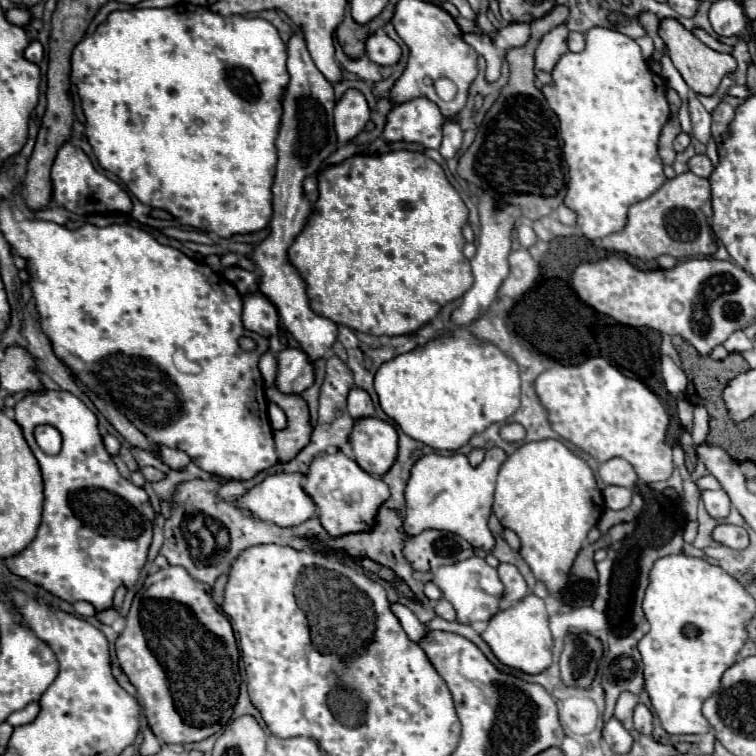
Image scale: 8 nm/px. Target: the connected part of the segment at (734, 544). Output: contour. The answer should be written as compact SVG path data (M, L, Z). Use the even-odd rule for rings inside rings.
M719 524L713 532L713 538L729 548L743 550L749 546L749 534L741 526L731 526L731 524Z

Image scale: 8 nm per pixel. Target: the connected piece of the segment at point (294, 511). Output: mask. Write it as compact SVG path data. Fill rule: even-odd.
M275 474L265 478L259 486L251 488L243 498L237 500L237 508L249 510L255 518L273 522L277 526L297 526L305 520L309 520L315 512L317 506L309 494L305 494L303 486L299 484L299 474Z

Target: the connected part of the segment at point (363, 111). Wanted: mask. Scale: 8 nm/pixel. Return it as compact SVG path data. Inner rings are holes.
M349 88L335 104L335 132L339 142L355 138L371 118L367 98L361 90Z

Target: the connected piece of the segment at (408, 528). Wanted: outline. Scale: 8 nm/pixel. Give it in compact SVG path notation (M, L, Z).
M487 450L485 460L479 466L471 466L465 454L425 454L413 468L405 486L405 520L403 530L413 536L423 530L435 528L451 534L463 536L473 548L491 552L495 548L495 538L489 530L489 516L493 504L495 476L499 466L507 460L505 450Z

